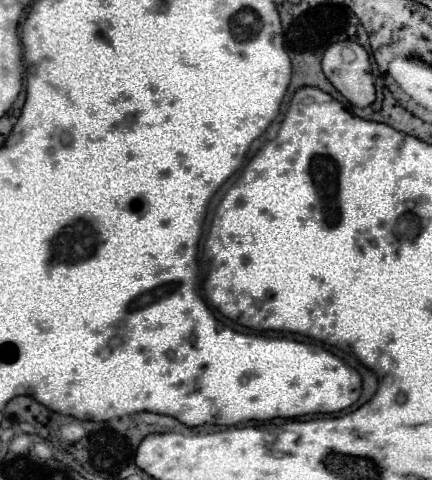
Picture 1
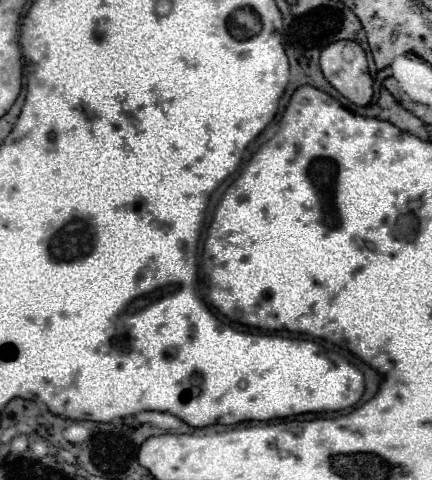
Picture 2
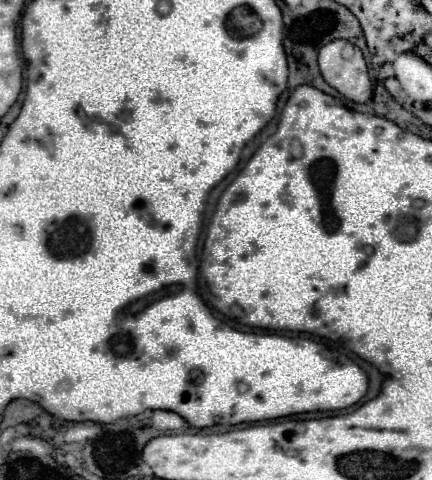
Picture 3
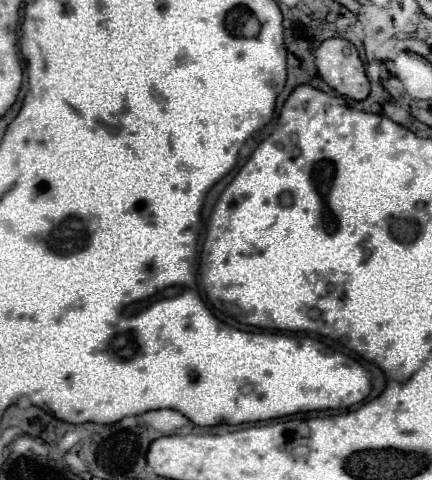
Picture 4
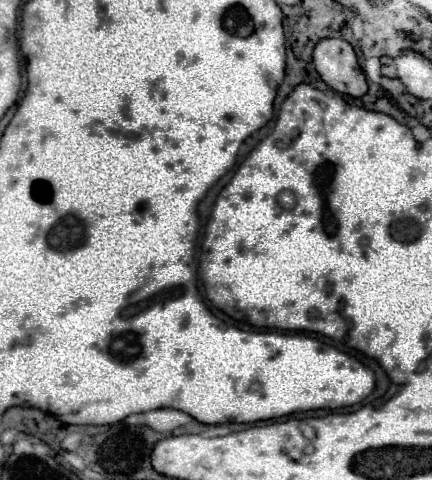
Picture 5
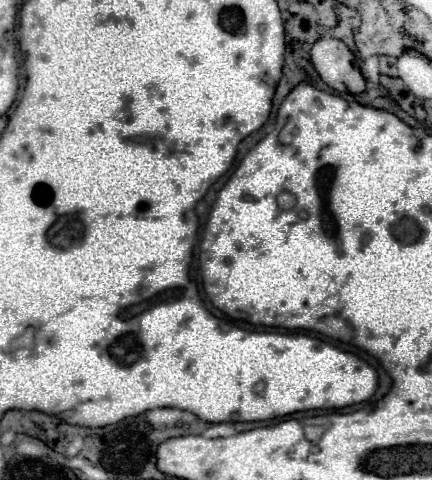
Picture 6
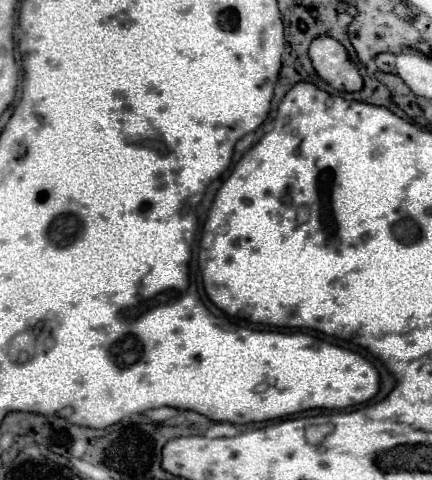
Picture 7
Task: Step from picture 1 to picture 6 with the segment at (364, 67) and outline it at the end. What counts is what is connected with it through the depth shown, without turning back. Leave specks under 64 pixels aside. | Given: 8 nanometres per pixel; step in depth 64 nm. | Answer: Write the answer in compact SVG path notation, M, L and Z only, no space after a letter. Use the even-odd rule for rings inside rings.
M318 38L310 50L310 60L320 78L336 92L364 92L364 78L354 66L354 56L348 46L336 38Z

